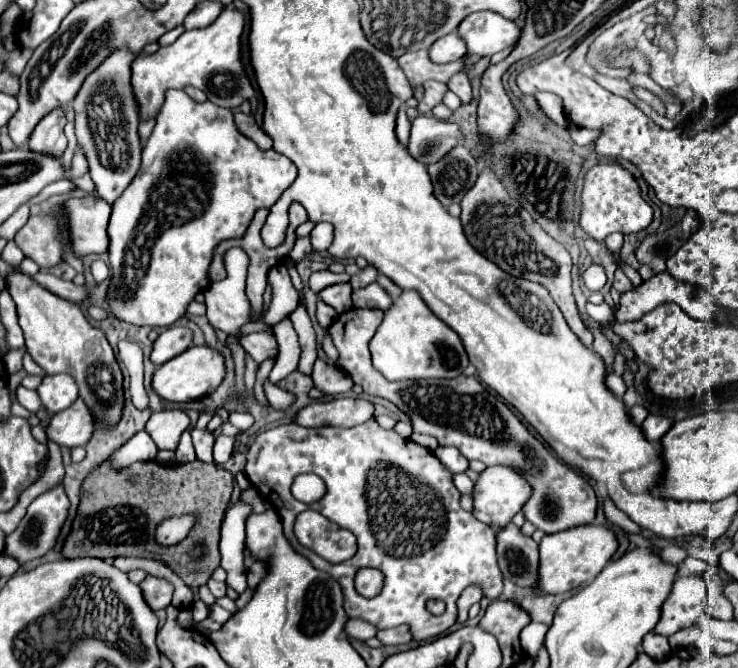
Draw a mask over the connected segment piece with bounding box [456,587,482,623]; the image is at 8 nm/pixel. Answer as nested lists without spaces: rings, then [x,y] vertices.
[[[476,587],[466,589],[466,591],[460,595],[460,599],[458,599],[458,619],[456,619],[456,623],[464,623],[464,621],[468,619],[468,609],[470,609],[474,603],[478,603],[480,599],[482,599],[480,589],[476,589]]]

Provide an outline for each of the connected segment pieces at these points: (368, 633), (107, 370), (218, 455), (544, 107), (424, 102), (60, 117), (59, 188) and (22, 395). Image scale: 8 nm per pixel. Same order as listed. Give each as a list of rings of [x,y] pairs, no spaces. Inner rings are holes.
[[[348,619],[348,623],[346,623],[344,631],[346,631],[346,633],[352,637],[352,639],[360,639],[360,641],[366,641],[366,639],[374,637],[378,629],[376,629],[374,625],[370,625],[370,623],[362,621],[362,619]]]
[[[20,269],[8,275],[8,283],[30,357],[42,367],[46,375],[72,375],[80,389],[80,399],[90,409],[96,427],[110,431],[114,423],[120,421],[124,411],[124,375],[104,331],[92,327],[76,303],[46,291],[22,275]]]
[[[218,435],[216,445],[214,445],[214,461],[218,465],[222,465],[224,461],[228,461],[232,457],[236,445],[236,437],[226,437],[226,435]]]
[[[536,93],[534,99],[536,99],[540,111],[548,119],[552,119],[556,125],[566,125],[568,123],[568,119],[564,115],[564,109],[562,109],[562,99],[558,95],[554,95],[554,93]]]
[[[426,81],[422,87],[424,87],[424,97],[418,103],[418,111],[426,113],[426,111],[432,111],[432,107],[436,107],[442,101],[442,95],[448,91],[448,87],[436,81]]]
[[[58,107],[56,111],[50,111],[34,129],[34,133],[28,139],[28,147],[38,153],[52,153],[62,155],[66,149],[66,135],[64,135],[66,115],[64,107]]]
[[[61,179],[46,186],[34,200],[45,200],[47,196],[64,194],[76,189],[76,186],[69,179]]]
[[[20,385],[16,389],[17,401],[28,411],[36,412],[41,408],[39,396],[35,390],[26,389]]]

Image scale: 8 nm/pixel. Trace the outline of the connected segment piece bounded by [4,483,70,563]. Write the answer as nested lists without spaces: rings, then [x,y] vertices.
[[[58,483],[58,485],[52,487],[52,489],[48,489],[48,491],[42,493],[40,497],[36,497],[36,499],[30,503],[28,513],[24,515],[22,523],[18,525],[18,529],[16,529],[12,535],[8,535],[4,551],[6,551],[10,557],[14,557],[16,561],[20,561],[20,563],[30,561],[30,559],[40,557],[40,555],[44,555],[46,551],[50,551],[50,549],[54,547],[56,537],[58,537],[58,533],[60,533],[60,527],[62,527],[62,523],[64,523],[64,519],[66,519],[66,515],[68,515],[68,507],[70,507],[70,501],[68,501],[68,497],[66,497],[66,491],[64,491],[64,485],[62,485],[62,483]]]

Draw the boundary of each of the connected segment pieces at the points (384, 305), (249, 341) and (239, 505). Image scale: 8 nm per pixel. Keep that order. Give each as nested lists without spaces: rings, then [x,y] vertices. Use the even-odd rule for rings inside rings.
[[[370,283],[370,285],[354,291],[352,293],[352,301],[354,301],[354,307],[360,307],[360,309],[382,309],[382,311],[386,311],[390,307],[390,303],[392,303],[388,293],[378,283]]]
[[[250,333],[250,335],[244,335],[242,339],[244,343],[240,343],[248,355],[254,357],[256,363],[262,363],[266,357],[276,357],[278,355],[278,345],[276,345],[276,339],[274,335],[270,333]]]
[[[238,499],[224,515],[222,537],[220,537],[220,555],[222,569],[228,573],[228,587],[236,593],[242,593],[246,585],[246,567],[244,567],[244,551],[246,551],[246,519],[252,513],[252,505]]]

